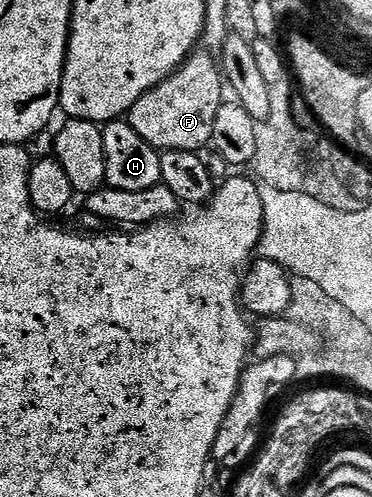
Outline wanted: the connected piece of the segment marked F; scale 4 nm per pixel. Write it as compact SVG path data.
M194 51L183 65L172 73L158 87L146 91L126 115L126 120L146 143L161 151L182 151L200 153L207 150L214 135L214 118L218 107L226 100L226 82L217 58L206 51Z

